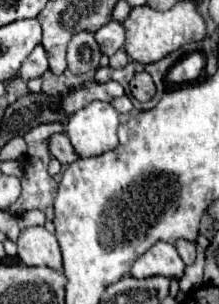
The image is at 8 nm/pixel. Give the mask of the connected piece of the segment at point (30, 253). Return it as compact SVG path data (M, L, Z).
M43 226L25 228L19 234L19 260L25 266L47 266L53 270L63 270L61 248L57 238Z

